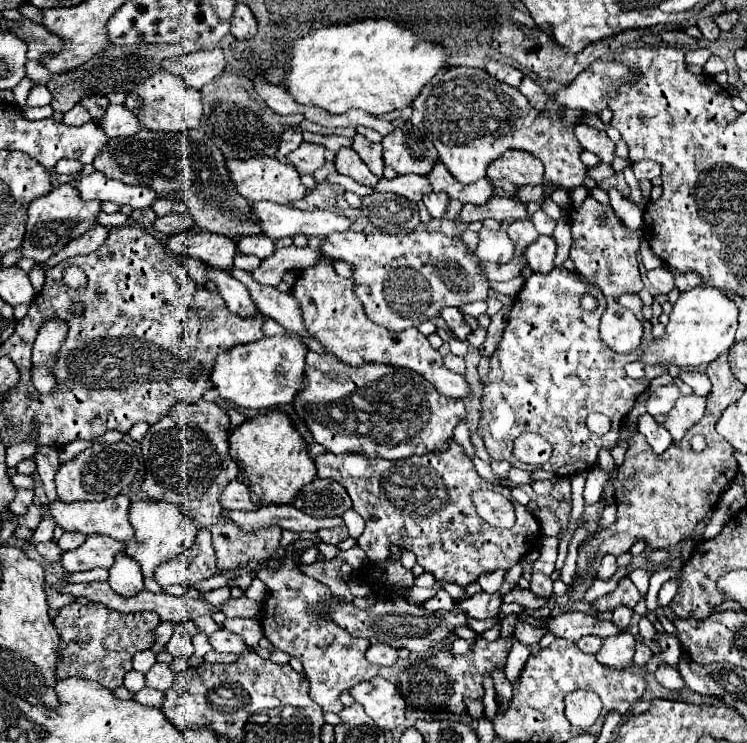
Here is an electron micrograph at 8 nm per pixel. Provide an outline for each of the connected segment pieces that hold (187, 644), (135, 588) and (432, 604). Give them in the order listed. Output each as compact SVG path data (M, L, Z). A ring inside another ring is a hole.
M176 624L174 626L174 634L172 638L168 640L168 644L164 646L166 652L170 652L174 658L178 656L190 656L194 652L194 646L192 646L192 638L188 634L188 630L182 626L182 624Z
M118 552L114 558L112 568L108 570L108 584L112 586L112 590L120 596L134 596L140 590L144 590L144 582L142 582L142 572L140 572L140 564L132 562L132 558L128 558L124 552Z
M440 590L434 598L430 598L430 600L426 600L426 602L424 602L424 608L426 608L426 610L430 610L430 612L452 610L452 608L454 608L454 598L452 598L448 592Z

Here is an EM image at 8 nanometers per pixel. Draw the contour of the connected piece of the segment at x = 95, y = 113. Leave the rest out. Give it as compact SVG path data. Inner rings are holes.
M84 98L82 106L90 112L92 120L98 122L102 118L102 114L104 114L104 108L108 106L108 100L106 98Z

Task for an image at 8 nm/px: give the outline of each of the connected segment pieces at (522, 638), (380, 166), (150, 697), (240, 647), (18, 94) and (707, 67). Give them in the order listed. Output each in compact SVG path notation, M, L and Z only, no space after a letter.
M518 622L518 624L516 624L516 638L518 638L518 642L522 642L524 646L538 644L546 632L548 632L546 628L542 628L542 630L536 630L536 628L524 626L524 622Z
M356 134L352 148L358 152L358 156L362 158L362 162L370 168L370 172L380 178L380 176L382 176L382 170L384 170L382 144L372 144L372 142L366 140L362 134Z
M142 688L142 690L140 690L140 692L136 692L132 698L134 698L138 704L144 704L144 706L156 706L156 708L160 708L162 692L152 690L152 688Z
M224 628L216 630L214 634L210 634L210 636L208 636L208 642L210 642L212 650L218 652L218 654L228 654L228 652L238 652L238 654L242 654L242 652L246 650L244 640L242 640L240 636L236 636L236 634L224 630Z
M24 78L12 92L14 92L14 104L16 106L20 106L22 108L22 104L26 102L26 94L28 94L28 90L32 88L32 82L28 80L28 78Z
M710 56L708 62L704 64L704 74L710 74L710 76L716 76L720 72L726 72L726 64L718 58L718 56Z

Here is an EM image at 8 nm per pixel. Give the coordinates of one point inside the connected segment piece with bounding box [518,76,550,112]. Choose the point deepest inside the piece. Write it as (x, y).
(536, 96)

